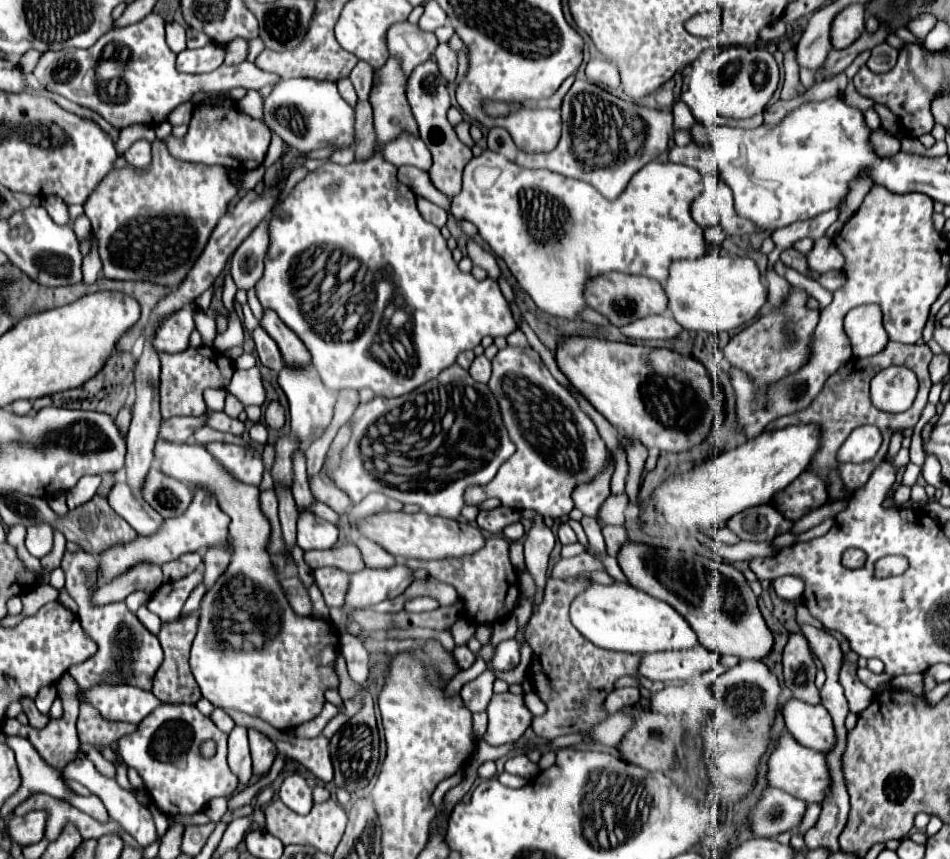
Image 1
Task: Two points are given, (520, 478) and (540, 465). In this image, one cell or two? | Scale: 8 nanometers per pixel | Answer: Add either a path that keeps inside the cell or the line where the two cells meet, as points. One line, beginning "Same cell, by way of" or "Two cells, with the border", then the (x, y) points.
Same cell, by way of (525, 480)

